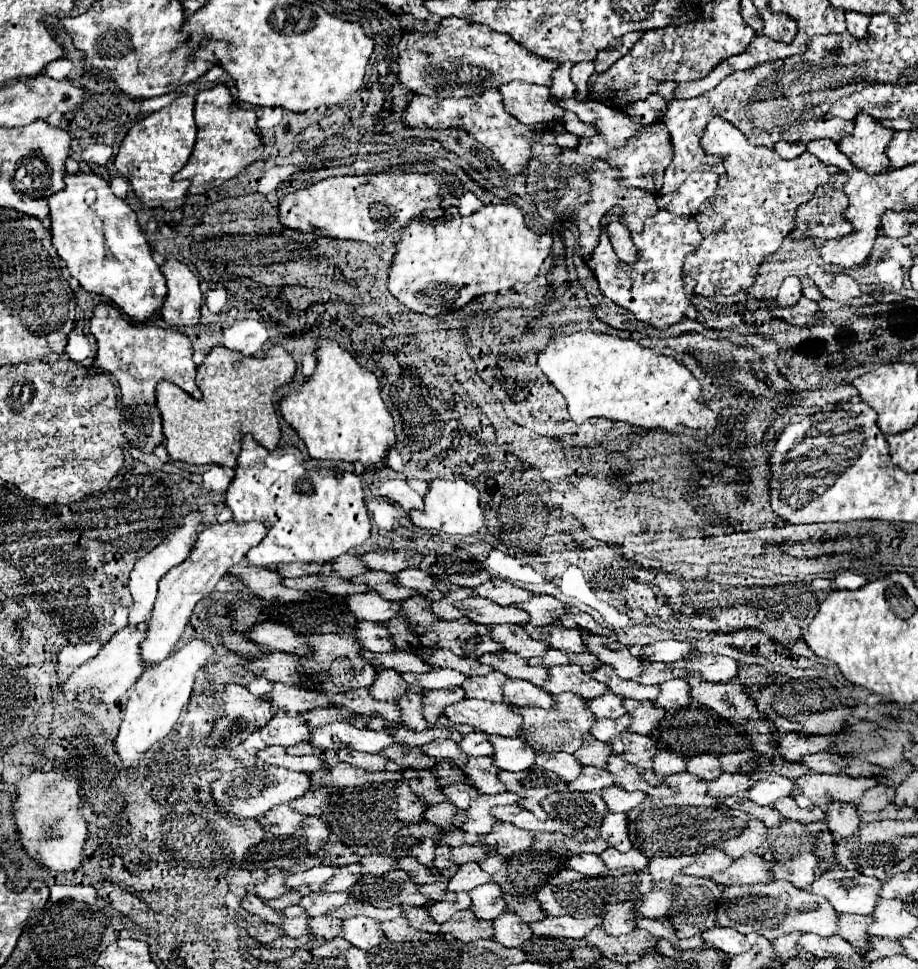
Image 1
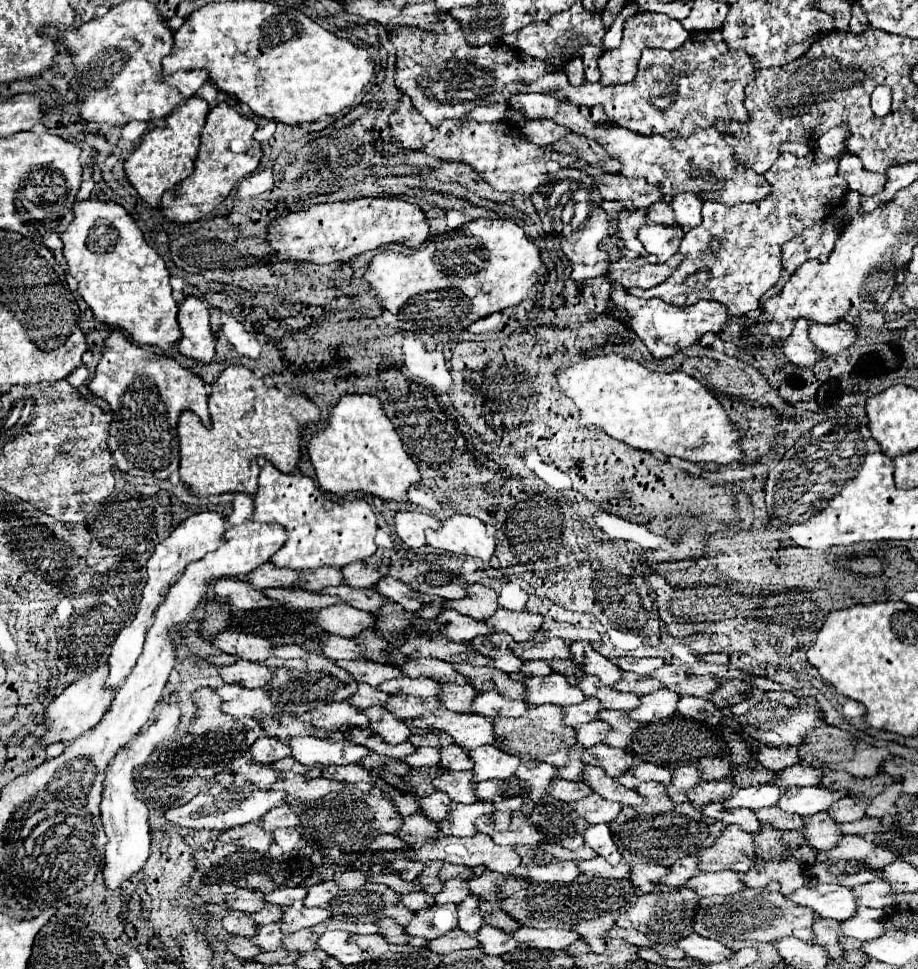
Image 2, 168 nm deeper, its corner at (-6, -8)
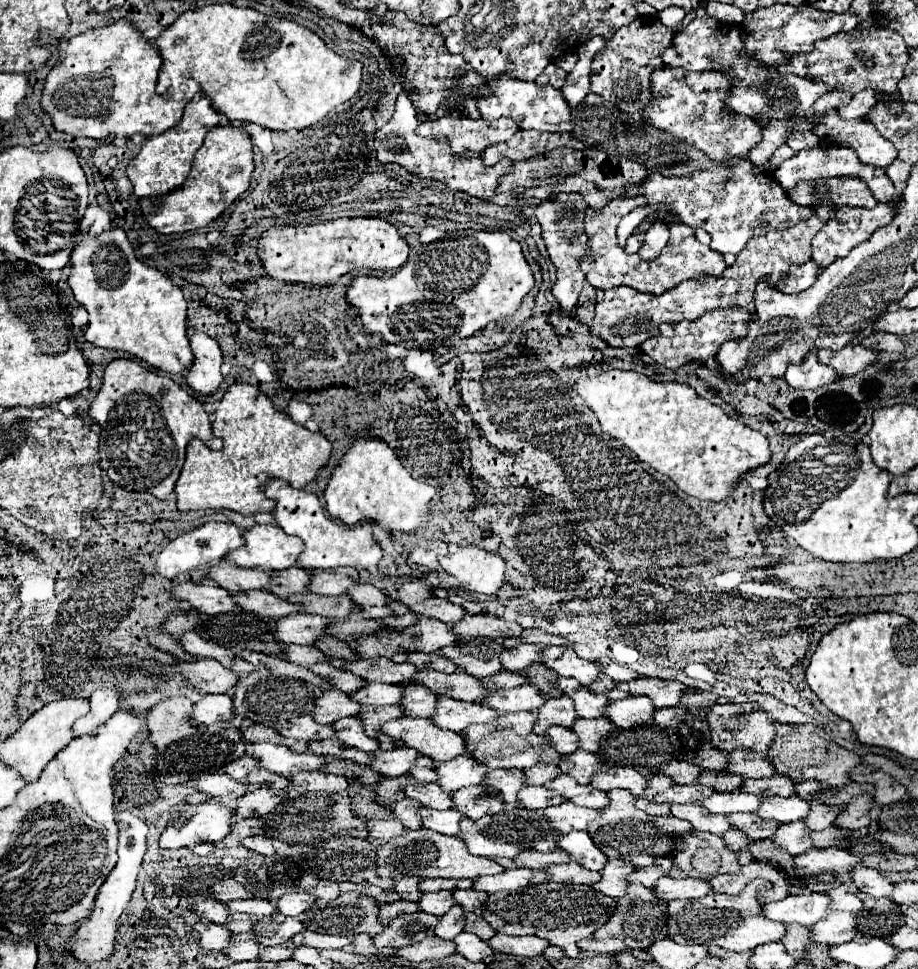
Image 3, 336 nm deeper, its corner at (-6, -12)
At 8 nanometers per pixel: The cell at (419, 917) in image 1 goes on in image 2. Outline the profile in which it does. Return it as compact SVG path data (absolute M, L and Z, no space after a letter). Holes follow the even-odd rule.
M382 918L378 922L378 934L382 938L386 938L386 942L390 944L410 944L410 946L424 946L426 940L424 938L414 938L414 936L406 936L402 926L392 924L390 918Z

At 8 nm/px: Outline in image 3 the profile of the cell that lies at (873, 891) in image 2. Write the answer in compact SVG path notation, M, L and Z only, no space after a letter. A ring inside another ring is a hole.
M838 886L828 890L832 898L832 908L834 910L850 910L850 912L860 912L864 908L860 900L860 890L856 886Z

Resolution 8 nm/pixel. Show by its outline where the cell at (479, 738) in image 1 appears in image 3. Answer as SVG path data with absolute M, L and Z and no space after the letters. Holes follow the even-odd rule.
M418 758L412 766L412 770L408 772L410 776L414 776L418 782L434 782L436 774L434 774L434 760L432 758Z

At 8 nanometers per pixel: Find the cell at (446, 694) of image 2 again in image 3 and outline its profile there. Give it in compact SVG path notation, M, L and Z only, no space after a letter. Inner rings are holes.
M408 684L406 694L404 694L400 704L406 708L406 716L430 718L436 712L438 696L432 690L426 690L426 686Z

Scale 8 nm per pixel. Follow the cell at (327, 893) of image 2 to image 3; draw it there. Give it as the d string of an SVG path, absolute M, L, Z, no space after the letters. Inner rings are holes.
M296 892L296 894L284 894L280 900L278 900L278 906L276 910L286 914L286 916L302 916L312 904L316 902L316 896L312 896L310 892Z

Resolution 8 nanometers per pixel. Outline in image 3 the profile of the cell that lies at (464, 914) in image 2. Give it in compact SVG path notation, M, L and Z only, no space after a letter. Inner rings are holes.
M456 904L448 914L444 914L438 922L438 928L434 930L436 936L440 938L448 938L448 940L454 940L462 930L464 930L464 910Z

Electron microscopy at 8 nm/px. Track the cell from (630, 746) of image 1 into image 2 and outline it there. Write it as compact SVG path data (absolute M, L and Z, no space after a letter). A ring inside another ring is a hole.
M596 744L582 752L582 762L602 768L608 776L616 778L634 766L634 756L626 754L622 748L610 748L606 744Z

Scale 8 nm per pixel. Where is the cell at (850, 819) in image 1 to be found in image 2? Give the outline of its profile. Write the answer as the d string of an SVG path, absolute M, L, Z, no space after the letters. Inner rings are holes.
M822 812L806 818L800 832L814 850L828 850L842 836L838 828L840 824L836 824L826 812Z

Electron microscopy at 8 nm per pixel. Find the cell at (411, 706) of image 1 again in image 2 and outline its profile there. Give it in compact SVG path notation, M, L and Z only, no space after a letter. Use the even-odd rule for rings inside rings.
M370 706L370 708L362 710L362 714L368 714L368 720L370 720L368 728L390 744L404 742L410 736L408 726L382 706Z

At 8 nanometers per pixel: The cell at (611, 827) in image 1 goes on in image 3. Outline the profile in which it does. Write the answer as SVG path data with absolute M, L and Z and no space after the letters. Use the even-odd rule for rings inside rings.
M570 832L558 840L558 846L562 850L570 852L574 856L574 860L580 862L582 866L586 866L588 870L600 872L608 864L606 854L602 854L602 850L598 850L598 846L594 846L594 840L586 832Z

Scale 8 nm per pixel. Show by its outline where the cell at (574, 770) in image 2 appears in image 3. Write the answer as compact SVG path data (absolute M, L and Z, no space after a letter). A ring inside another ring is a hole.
M542 762L524 770L524 772L526 772L526 778L528 778L526 780L528 786L544 786L546 782L552 782L554 778L558 778L562 774L562 770L558 770L558 766L542 764Z

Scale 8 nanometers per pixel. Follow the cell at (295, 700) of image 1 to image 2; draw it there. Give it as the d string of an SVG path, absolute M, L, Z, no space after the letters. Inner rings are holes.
M240 688L238 694L234 694L232 698L224 698L224 702L220 704L220 710L234 718L236 716L262 718L262 716L276 714L274 704L270 702L268 694L262 688L254 688L254 690Z

